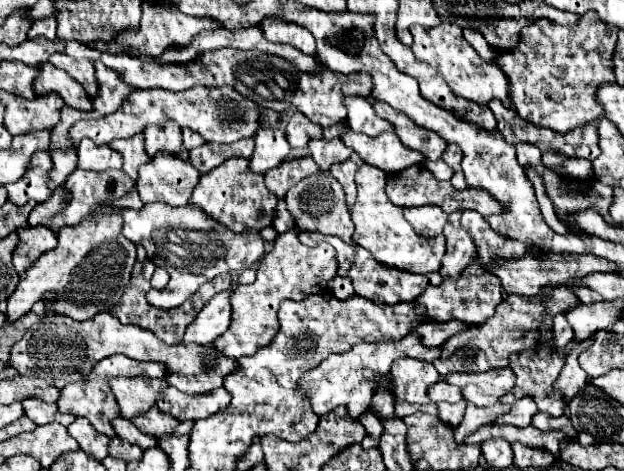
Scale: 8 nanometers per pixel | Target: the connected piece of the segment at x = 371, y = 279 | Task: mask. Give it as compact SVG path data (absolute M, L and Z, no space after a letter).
M317 237L317 239L327 241L335 247L337 261L339 261L339 275L349 277L353 281L355 293L359 297L371 299L375 305L383 305L383 303L395 305L401 301L413 301L431 285L429 275L409 275L409 271L397 271L393 267L381 267L381 263L377 263L373 259L373 255L369 255L369 251L355 247L355 245L347 245L339 237Z

